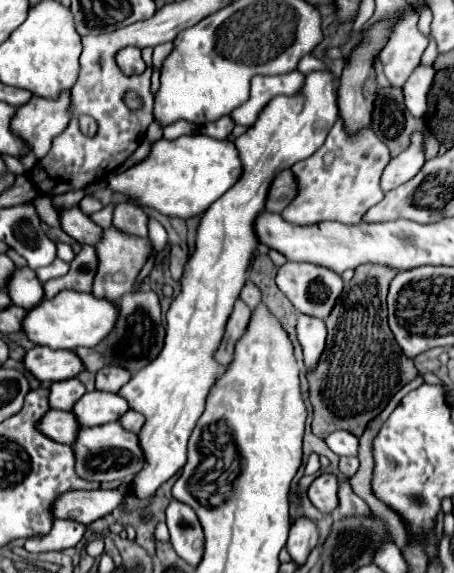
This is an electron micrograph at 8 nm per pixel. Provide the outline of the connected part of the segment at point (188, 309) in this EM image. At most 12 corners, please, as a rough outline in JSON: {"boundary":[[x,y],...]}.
{"boundary":[[305,76],[235,140],[165,346],[119,390],[145,416],[131,496],[183,468],[259,244],[273,176],[319,150],[335,76]]}

